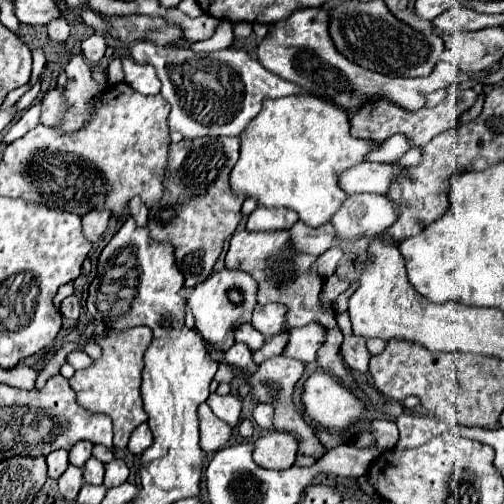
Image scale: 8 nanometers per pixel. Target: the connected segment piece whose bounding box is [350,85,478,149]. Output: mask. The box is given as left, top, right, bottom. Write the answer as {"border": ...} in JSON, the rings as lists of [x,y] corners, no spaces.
{"border":[[[452,85],[450,93],[446,95],[446,99],[434,107],[422,107],[418,111],[406,111],[402,107],[398,107],[396,103],[390,103],[388,99],[376,99],[374,103],[364,103],[352,117],[350,117],[350,131],[354,137],[362,137],[372,141],[374,145],[384,143],[388,137],[402,133],[408,137],[412,147],[422,149],[426,143],[430,143],[430,139],[434,139],[436,135],[448,131],[450,127],[456,127],[462,119],[462,113],[466,113],[474,101],[478,99],[478,93],[474,93],[468,85]]]}

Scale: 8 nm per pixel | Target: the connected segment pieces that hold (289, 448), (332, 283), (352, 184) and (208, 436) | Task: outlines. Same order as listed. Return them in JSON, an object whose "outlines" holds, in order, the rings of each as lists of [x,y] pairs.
{"outlines":[[[[266,431],[254,441],[254,461],[264,469],[288,469],[294,465],[298,441],[290,433]]],[[[338,275],[328,277],[326,283],[324,283],[324,289],[322,289],[322,293],[320,293],[320,301],[326,303],[326,305],[334,303],[334,299],[336,299],[340,293],[344,293],[344,291],[348,289],[348,285],[350,285],[350,283],[346,283],[346,279],[342,279],[342,277],[338,277]]],[[[358,163],[342,173],[340,187],[342,191],[346,191],[346,195],[356,195],[356,193],[386,195],[390,181],[398,171],[402,169],[386,163]]],[[[206,403],[198,407],[197,414],[200,419],[200,447],[206,453],[214,453],[222,449],[232,435],[232,427],[222,419],[218,419]]]]}

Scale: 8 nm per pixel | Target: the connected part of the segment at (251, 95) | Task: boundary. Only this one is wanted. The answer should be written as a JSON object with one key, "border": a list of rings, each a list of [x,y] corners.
{"border":[[[138,41],[130,49],[136,63],[152,65],[162,81],[160,95],[170,103],[168,127],[186,139],[240,135],[250,119],[260,113],[264,97],[298,95],[302,89],[296,83],[284,81],[264,69],[242,49],[222,49],[214,53],[194,53],[188,47],[160,47],[156,43]]]}

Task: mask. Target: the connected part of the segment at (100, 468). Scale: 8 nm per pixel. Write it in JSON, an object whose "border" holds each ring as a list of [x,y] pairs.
{"border":[[[90,457],[84,465],[84,481],[92,485],[102,485],[102,479],[104,479],[104,463]]]}

